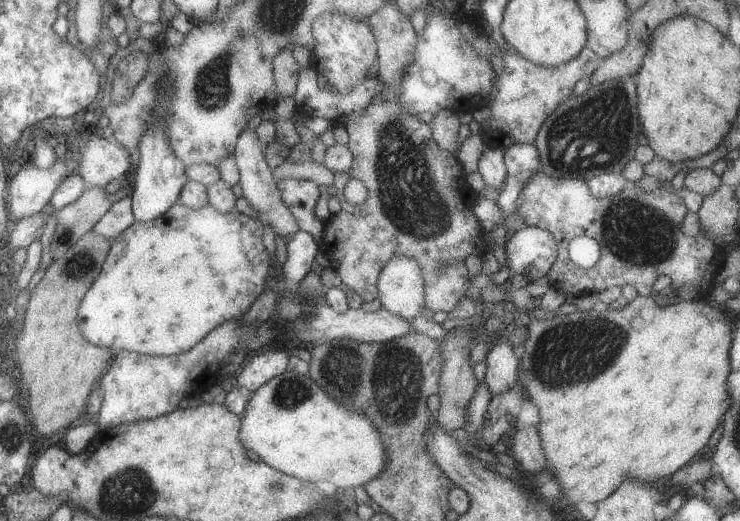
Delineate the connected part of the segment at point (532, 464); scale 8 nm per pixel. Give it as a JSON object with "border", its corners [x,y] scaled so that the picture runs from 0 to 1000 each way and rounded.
{"border":[[[701,816],[696,825],[691,875],[700,896],[714,910],[736,900],[736,875],[731,868],[731,848],[723,820]]]}

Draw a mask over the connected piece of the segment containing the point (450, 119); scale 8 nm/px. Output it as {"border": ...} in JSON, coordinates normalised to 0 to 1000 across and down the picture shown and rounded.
{"border":[[[595,211],[585,221],[584,230],[578,238],[582,246],[582,257],[588,276],[607,292],[607,296],[616,296],[620,280],[618,280],[618,257],[622,244],[618,219],[609,211]]]}

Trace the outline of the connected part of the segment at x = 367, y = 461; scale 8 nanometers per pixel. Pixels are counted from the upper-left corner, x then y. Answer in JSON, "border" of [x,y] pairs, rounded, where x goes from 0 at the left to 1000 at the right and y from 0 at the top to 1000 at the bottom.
{"border":[[[392,708],[369,722],[343,749],[328,787],[322,835],[323,852],[331,864],[347,871],[350,883],[361,894],[412,925],[446,925],[461,940],[476,940],[496,921],[504,921],[512,914],[512,906],[518,906],[523,887],[512,829],[496,798],[480,787],[469,787],[464,775],[447,768],[416,718],[404,722]]]}

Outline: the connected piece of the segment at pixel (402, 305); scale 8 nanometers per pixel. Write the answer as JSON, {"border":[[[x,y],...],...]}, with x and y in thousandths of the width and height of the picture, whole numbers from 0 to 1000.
{"border":[[[531,491],[512,524],[509,574],[518,593],[554,614],[570,607],[573,537],[566,509],[550,491]]]}

